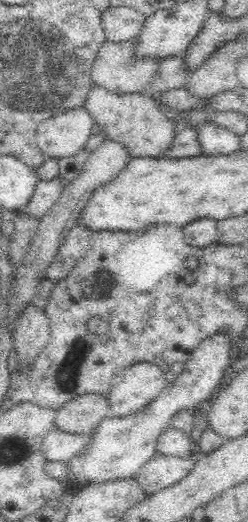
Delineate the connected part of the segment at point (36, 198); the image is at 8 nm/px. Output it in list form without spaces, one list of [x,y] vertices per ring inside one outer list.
[[[61,176],[54,177],[49,181],[40,180],[37,183],[35,192],[29,204],[21,211],[31,215],[32,217],[41,218],[47,214],[47,211],[57,204],[57,201],[63,194],[63,189],[66,188],[65,180]]]

